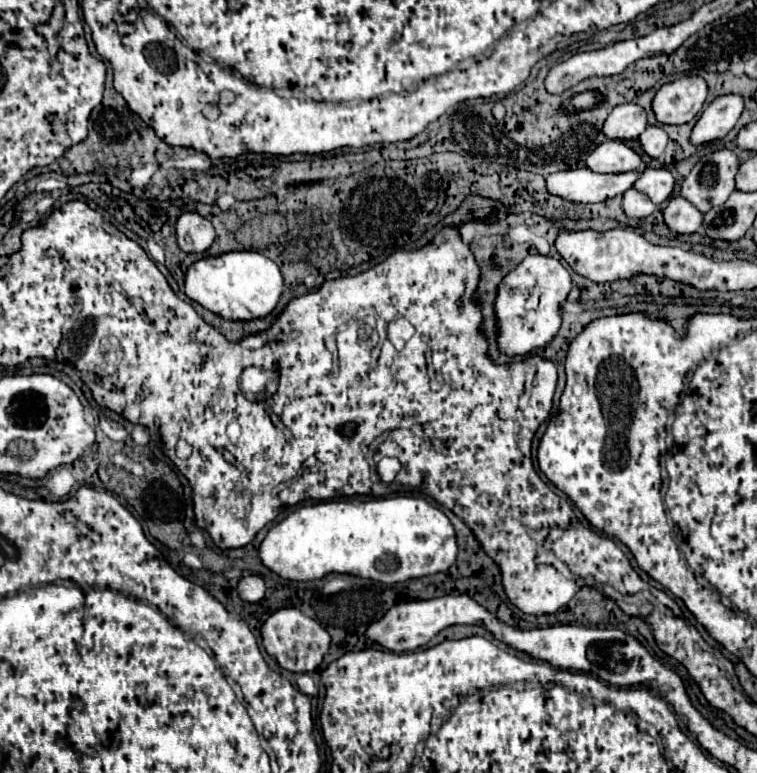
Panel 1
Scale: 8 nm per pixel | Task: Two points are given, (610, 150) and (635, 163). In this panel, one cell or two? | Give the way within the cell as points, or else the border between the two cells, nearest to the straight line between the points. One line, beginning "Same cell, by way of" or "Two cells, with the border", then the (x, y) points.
Same cell, by way of (631, 159)

